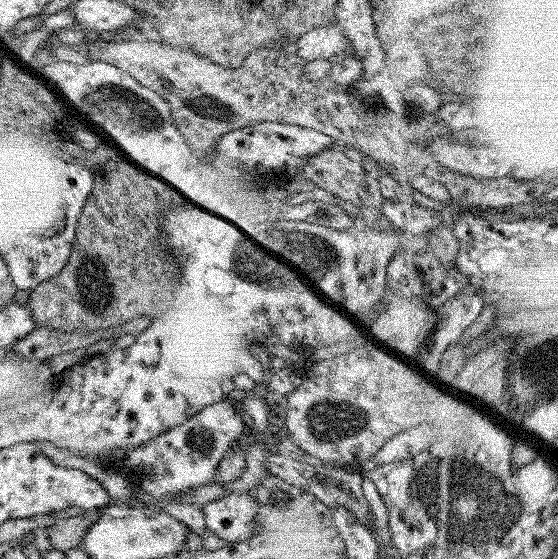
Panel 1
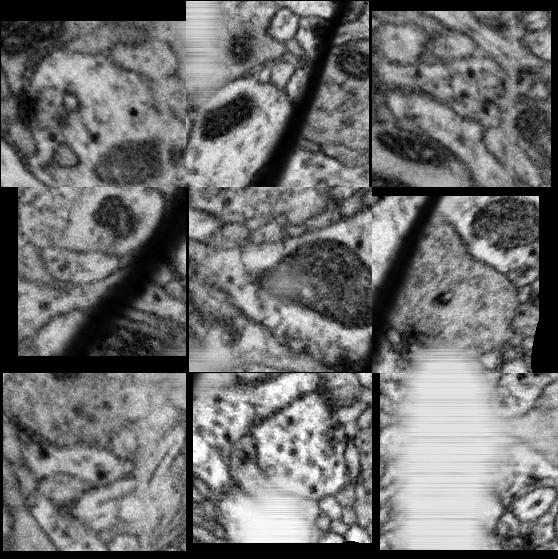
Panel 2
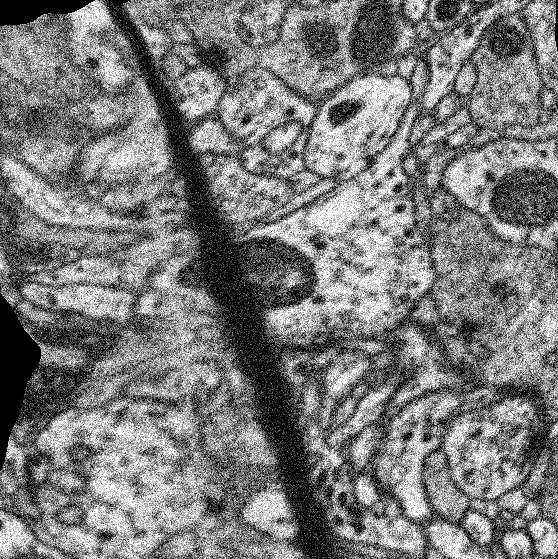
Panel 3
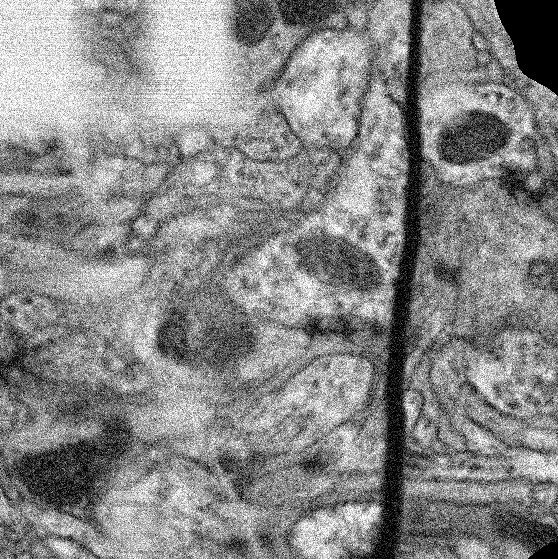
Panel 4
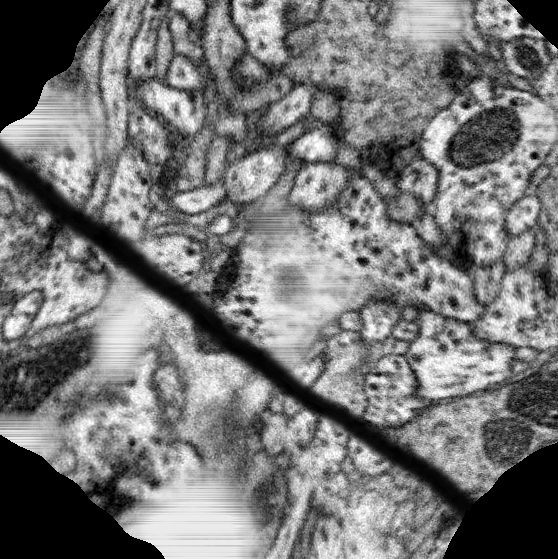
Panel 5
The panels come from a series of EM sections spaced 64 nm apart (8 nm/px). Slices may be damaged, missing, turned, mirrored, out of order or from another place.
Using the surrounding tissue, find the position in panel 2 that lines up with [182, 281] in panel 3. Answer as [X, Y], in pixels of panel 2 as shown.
[518, 123]

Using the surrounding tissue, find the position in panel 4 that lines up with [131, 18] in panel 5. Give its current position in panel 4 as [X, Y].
[455, 487]

